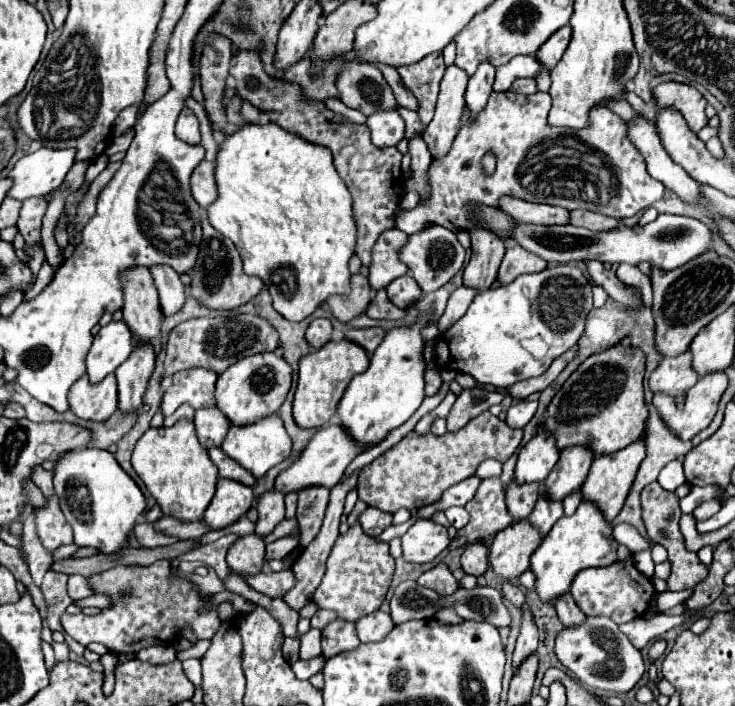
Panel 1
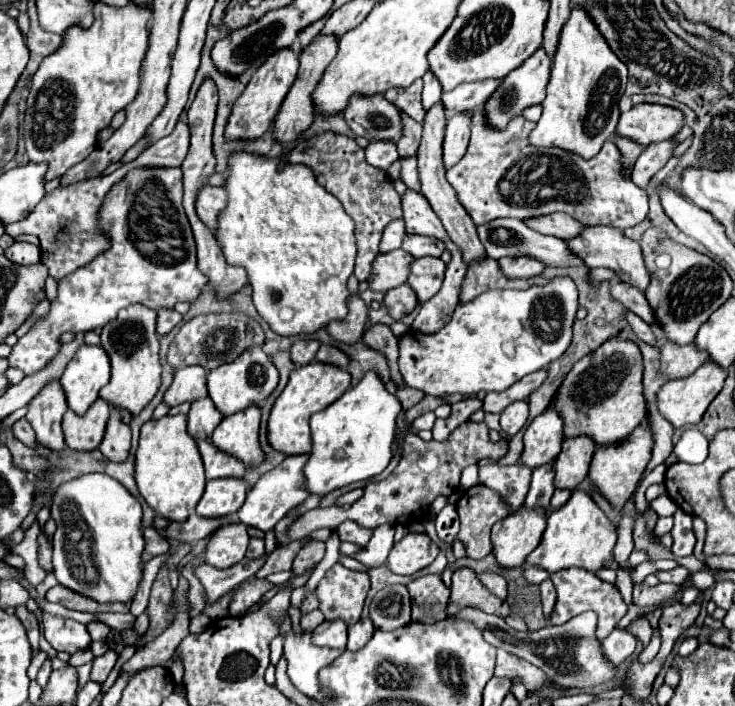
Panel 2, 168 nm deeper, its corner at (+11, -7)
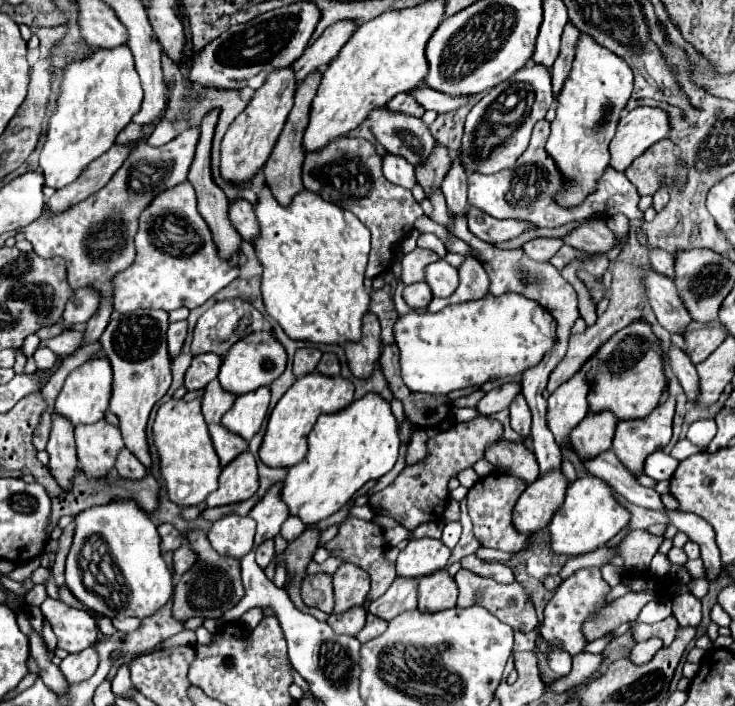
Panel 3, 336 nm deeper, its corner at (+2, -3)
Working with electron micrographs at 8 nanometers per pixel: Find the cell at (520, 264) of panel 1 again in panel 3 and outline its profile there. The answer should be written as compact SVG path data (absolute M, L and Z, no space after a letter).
M533 238L525 242L521 248L535 262L549 262L549 258L553 258L553 254L557 254L561 246L563 246L561 238Z

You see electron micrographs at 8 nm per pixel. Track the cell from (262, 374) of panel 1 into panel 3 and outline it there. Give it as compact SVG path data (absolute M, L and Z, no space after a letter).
M255 332L245 336L241 342L237 342L229 354L223 358L221 370L219 370L219 382L221 388L229 394L233 394L235 398L239 398L239 394L247 394L253 392L261 386L271 386L273 380L277 380L283 370L287 366L287 352L285 348L273 338L273 334L269 332Z

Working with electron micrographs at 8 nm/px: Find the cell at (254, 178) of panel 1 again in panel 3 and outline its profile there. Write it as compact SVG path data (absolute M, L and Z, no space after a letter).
M263 184L263 188L259 190L259 196L257 196L257 204L255 204L255 216L257 216L257 222L259 222L259 236L255 236L251 240L251 244L255 248L255 254L257 254L259 262L263 264L261 294L263 294L267 314L271 318L275 318L279 322L279 326L285 330L285 334L289 334L289 338L293 338L293 340L309 340L309 342L323 342L323 344L343 344L347 340L359 340L361 338L361 318L369 310L369 292L365 292L365 286L363 286L363 274L365 274L365 266L367 266L369 240L371 240L369 228L353 212L343 210L335 202L323 200L319 194L313 194L305 188L299 194L293 196L289 206L281 206L279 202L275 202L269 186Z

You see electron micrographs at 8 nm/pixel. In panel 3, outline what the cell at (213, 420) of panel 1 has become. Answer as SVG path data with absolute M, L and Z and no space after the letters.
M213 380L207 384L205 388L205 394L201 398L201 410L203 410L203 416L205 416L205 422L207 424L219 424L223 414L233 406L235 398L231 394L227 394L221 386L219 386L219 380Z

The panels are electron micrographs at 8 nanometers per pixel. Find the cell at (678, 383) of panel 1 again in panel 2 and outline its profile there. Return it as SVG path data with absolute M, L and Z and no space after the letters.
M666 340L660 348L662 354L662 372L672 378L682 378L686 374L692 374L698 366L702 366L708 358L706 350L698 350L696 344L676 344L672 340Z

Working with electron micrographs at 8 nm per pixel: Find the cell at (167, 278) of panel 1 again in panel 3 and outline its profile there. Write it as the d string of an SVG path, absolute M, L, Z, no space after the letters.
M179 320L179 322L171 322L169 324L167 342L169 342L169 354L171 354L171 358L175 358L181 352L185 336L187 336L187 320Z

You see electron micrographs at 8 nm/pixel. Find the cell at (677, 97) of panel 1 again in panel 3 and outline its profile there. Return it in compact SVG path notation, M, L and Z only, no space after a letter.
M635 108L627 112L617 126L617 134L609 144L611 166L623 172L643 150L663 140L671 132L669 114L661 108Z

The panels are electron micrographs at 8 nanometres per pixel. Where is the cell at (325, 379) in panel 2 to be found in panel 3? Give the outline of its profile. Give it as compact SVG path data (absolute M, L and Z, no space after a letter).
M301 348L295 352L293 372L295 372L295 376L301 376L301 378L295 380L295 384L283 394L283 398L273 408L263 444L259 448L259 458L267 466L291 468L293 464L301 462L301 458L305 458L305 454L307 454L307 436L309 436L317 416L323 412L337 412L345 406L349 406L353 400L353 382L351 380L347 380L343 376L325 376L319 372L313 372L319 360L321 360L321 352L317 348Z

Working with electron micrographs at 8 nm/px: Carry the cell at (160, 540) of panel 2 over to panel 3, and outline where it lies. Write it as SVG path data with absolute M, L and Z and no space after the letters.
M161 524L159 536L161 536L161 552L175 552L183 544L183 536L171 524Z

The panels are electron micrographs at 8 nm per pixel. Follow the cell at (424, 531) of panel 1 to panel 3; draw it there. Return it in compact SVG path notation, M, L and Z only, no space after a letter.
M411 538L397 556L397 574L405 578L419 578L433 574L447 566L451 550L435 538Z

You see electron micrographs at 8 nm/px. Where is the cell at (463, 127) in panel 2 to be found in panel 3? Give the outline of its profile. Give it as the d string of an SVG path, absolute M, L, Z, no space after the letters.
M459 156L453 158L451 168L445 174L441 188L443 188L449 210L457 216L465 214L465 206L467 206L467 170L461 166Z

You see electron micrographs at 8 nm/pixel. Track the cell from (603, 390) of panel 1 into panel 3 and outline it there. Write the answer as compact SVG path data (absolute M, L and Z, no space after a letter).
M643 320L629 324L627 328L619 330L617 334L613 334L587 362L587 366L583 368L587 382L591 384L589 390L589 414L597 414L597 412L613 412L619 420L637 420L637 418L645 418L647 414L651 414L655 410L655 406L659 404L659 398L663 394L665 388L665 374L663 374L663 354L659 344L653 340L655 334L651 332L651 326Z

